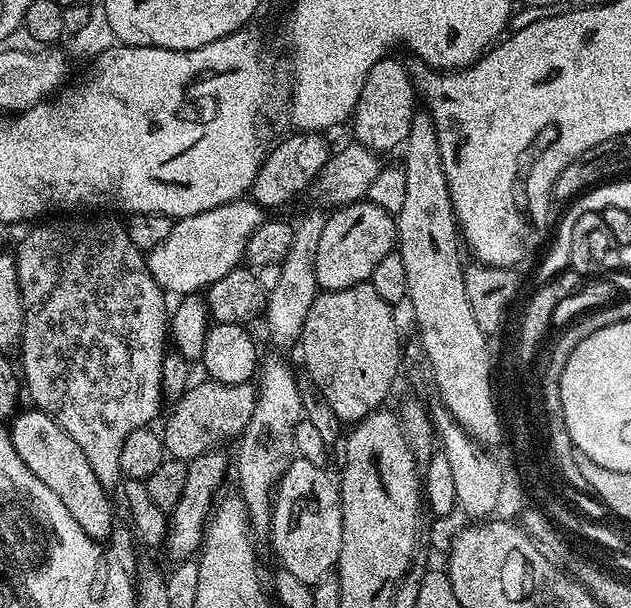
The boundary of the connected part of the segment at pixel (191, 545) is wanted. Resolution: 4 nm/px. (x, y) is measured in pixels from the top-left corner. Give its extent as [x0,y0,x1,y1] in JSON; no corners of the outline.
[162,448,230,564]

